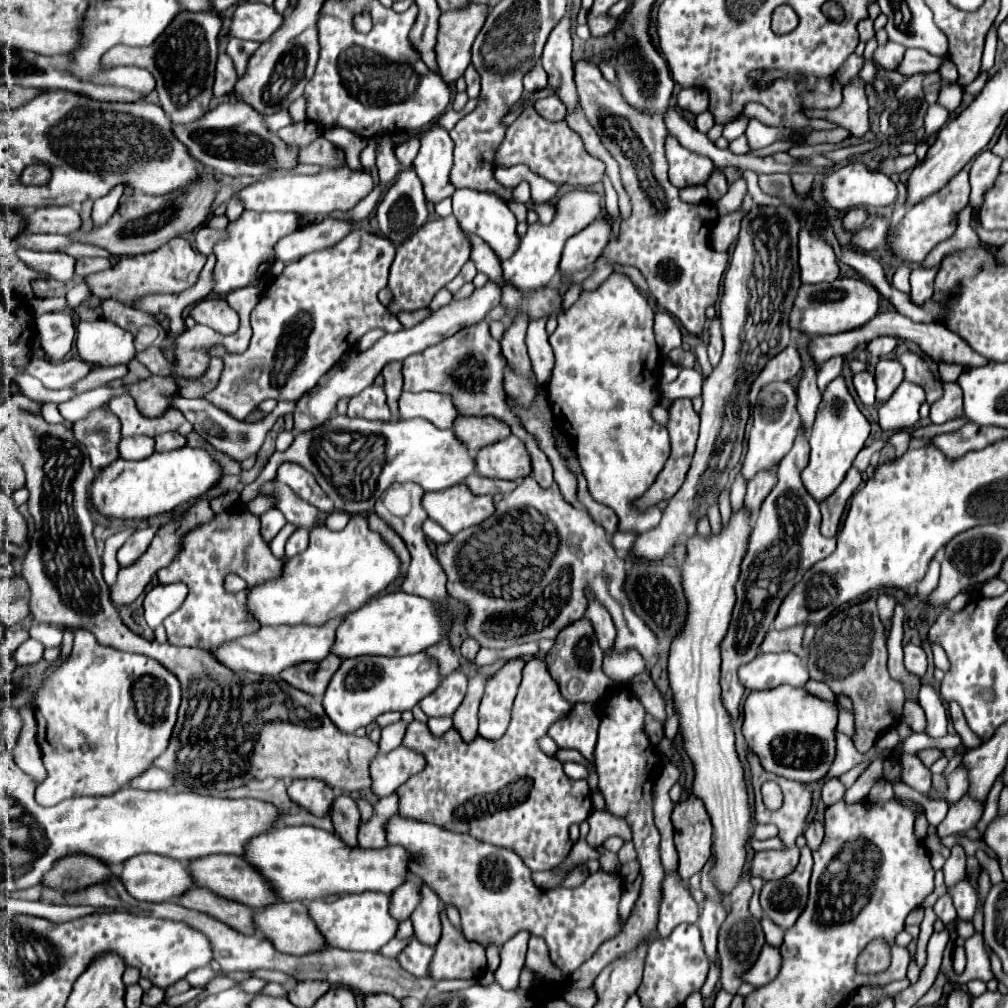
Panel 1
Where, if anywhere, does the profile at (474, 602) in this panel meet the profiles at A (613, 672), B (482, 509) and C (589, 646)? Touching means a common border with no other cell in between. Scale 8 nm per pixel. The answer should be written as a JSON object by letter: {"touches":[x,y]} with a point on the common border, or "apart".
{"A":{"touches":[638,652]},"B":{"touches":[480,523]},"C":{"touches":[568,625]}}

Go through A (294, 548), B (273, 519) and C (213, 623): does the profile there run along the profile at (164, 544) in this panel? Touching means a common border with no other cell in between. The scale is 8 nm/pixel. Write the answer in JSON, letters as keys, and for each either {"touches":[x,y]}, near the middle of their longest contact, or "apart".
{"A":"apart","B":"apart","C":{"touches":[183,542]}}

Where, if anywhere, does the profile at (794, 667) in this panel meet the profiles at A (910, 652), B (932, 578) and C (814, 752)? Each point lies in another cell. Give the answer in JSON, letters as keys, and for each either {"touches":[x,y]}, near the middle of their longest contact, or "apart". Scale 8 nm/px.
{"A":"apart","B":"apart","C":{"touches":[776,687]}}

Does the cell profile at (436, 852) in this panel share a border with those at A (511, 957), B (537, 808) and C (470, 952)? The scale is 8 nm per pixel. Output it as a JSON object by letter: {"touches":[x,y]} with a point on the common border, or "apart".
{"A":{"touches":[515,934]},"B":{"touches":[469,835]},"C":{"touches":[471,940]}}

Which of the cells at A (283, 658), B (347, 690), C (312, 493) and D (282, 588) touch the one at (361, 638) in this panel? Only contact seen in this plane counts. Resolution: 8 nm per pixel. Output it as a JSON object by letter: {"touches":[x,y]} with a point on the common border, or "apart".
{"A":{"touches":[336,635]},"B":{"touches":[385,656]},"C":"apart","D":{"touches":[364,603]}}

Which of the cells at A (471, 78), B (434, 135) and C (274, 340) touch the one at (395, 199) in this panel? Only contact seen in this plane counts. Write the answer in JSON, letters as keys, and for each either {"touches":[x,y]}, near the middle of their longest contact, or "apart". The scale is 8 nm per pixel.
{"A":"apart","B":{"touches":[421,183]},"C":{"touches":[387,238]}}

